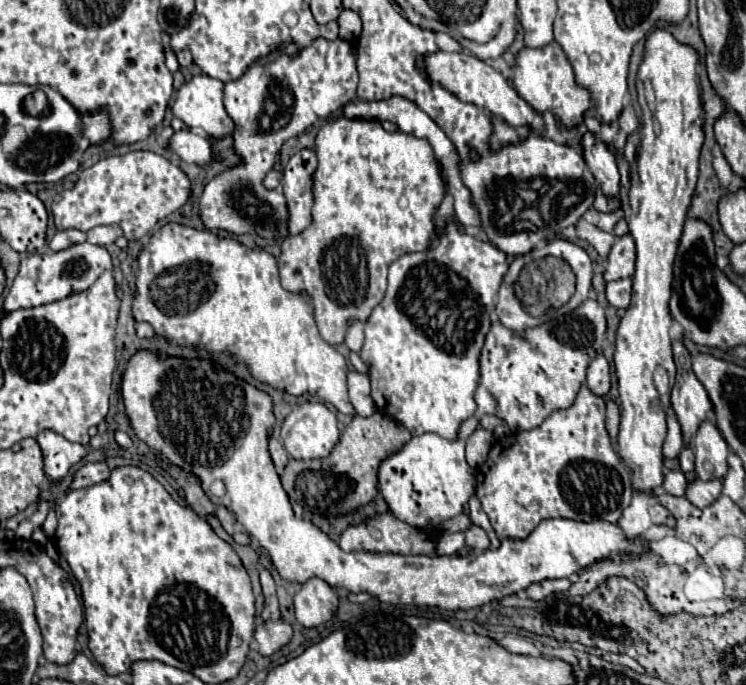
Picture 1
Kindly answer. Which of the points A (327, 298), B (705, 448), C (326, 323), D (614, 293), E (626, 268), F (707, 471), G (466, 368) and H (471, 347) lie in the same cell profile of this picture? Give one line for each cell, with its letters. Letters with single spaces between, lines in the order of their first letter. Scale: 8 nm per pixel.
A C
B F
D
E
G H

